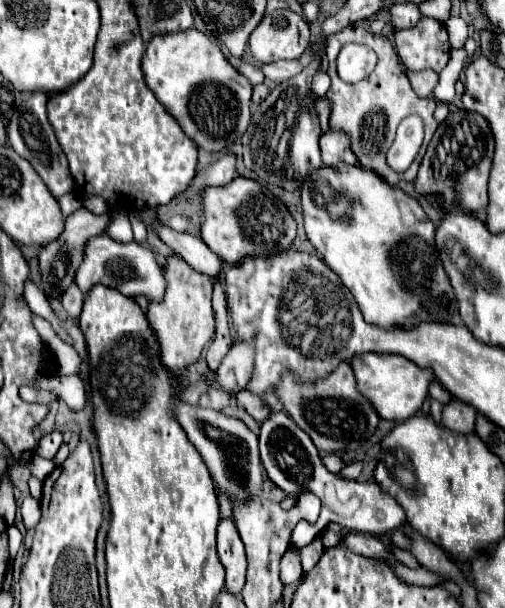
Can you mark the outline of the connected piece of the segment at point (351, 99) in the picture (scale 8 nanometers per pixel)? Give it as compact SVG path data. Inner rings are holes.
M353 23L349 27L345 27L341 33L333 33L329 35L327 39L327 57L329 57L329 77L331 77L331 89L327 91L327 99L331 101L333 109L331 109L331 129L337 129L337 131L345 131L351 135L351 147L353 147L353 153L357 155L359 163L367 169L373 169L377 171L379 175L387 177L387 181L391 185L397 185L399 181L415 181L415 175L419 171L419 165L421 161L415 161L405 173L395 173L389 163L387 163L387 151L389 147L393 145L395 141L395 131L397 131L397 125L409 117L409 115L419 115L425 123L425 145L431 141L433 133L437 131L439 123L435 121L433 113L435 113L435 99L421 99L407 75L405 75L405 69L401 65L401 59L395 51L395 47L383 37L383 35L373 35L369 31L365 31L361 25ZM347 43L361 43L361 45L367 45L371 47L375 53L377 53L377 67L375 71L371 73L371 77L363 79L361 83L355 83L355 85L349 85L349 83L343 83L339 77L337 77L337 71L335 71L335 59L337 59L337 53L341 51L343 45ZM383 79L393 79L391 85L387 85Z

